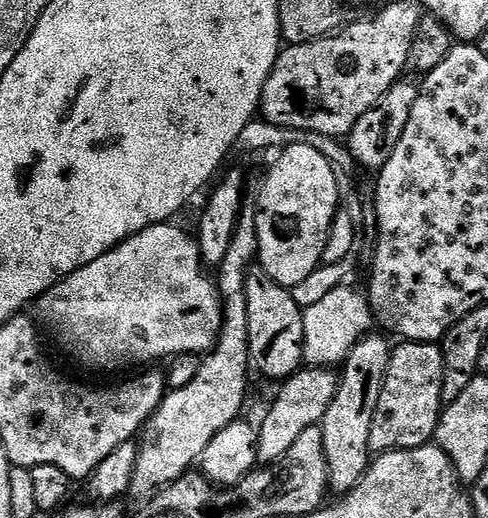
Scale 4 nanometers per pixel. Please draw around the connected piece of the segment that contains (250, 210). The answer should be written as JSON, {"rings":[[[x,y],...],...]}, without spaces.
{"rings":[[[249,203],[242,208],[231,247],[215,273],[215,284],[221,298],[221,330],[217,344],[202,360],[199,375],[195,375],[187,387],[166,392],[161,405],[145,425],[139,437],[137,466],[129,488],[132,496],[152,498],[166,485],[174,485],[200,462],[203,451],[207,451],[207,443],[211,443],[223,427],[242,416],[245,392],[249,389],[249,369],[251,373],[247,283],[258,260],[258,251],[257,206]]]}

